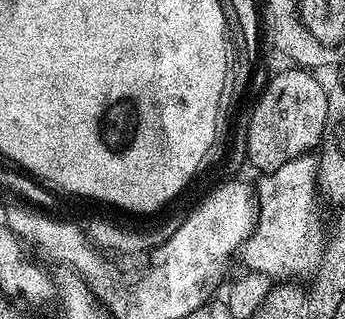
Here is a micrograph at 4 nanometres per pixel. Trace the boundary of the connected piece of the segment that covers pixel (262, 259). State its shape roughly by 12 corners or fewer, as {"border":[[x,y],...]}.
{"border":[[316,159],[258,186],[244,267],[280,281],[320,262]]}

